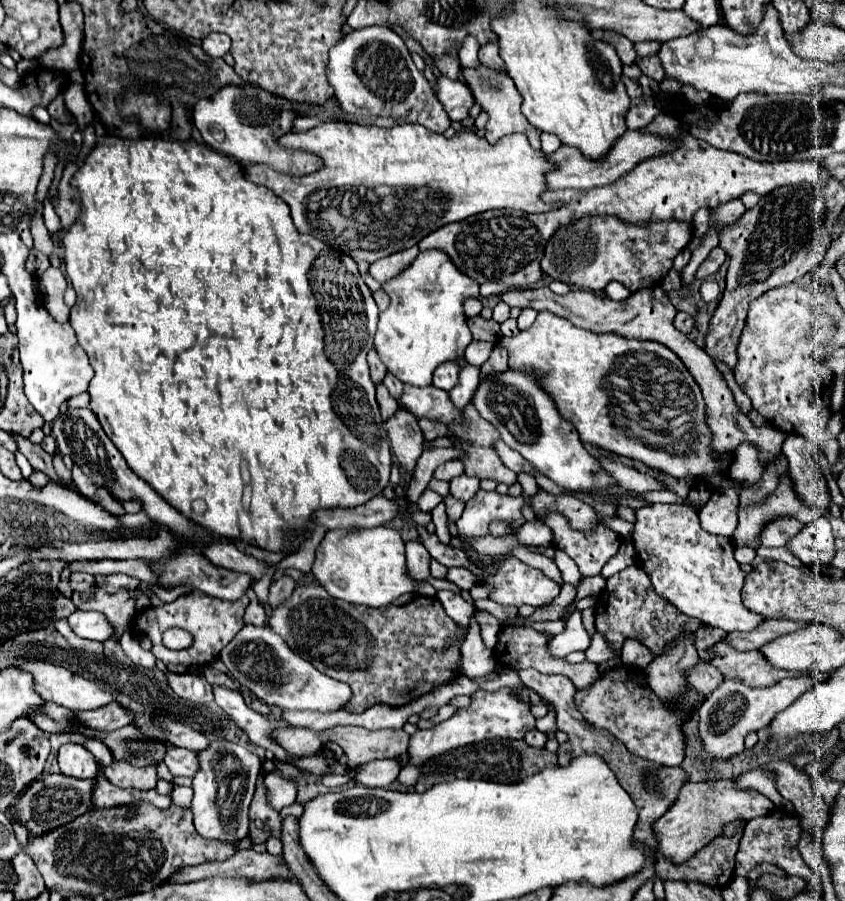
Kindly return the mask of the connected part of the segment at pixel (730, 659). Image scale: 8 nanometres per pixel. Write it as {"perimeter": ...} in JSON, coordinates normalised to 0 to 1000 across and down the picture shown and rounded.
{"perimeter":[[[849,714],[844,720],[846,729],[841,736],[858,749],[877,754],[886,762],[908,762],[917,760],[929,751],[946,751],[953,747],[915,743],[908,731],[903,731],[901,723],[872,723],[860,714]]]}

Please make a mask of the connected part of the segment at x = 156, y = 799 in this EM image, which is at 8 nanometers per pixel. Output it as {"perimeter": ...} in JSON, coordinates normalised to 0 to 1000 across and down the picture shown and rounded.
{"perimeter":[[[120,856],[115,858],[112,865],[112,878],[110,878],[110,891],[112,896],[136,896],[136,893],[160,893],[160,891],[179,891],[188,898],[202,896],[202,885],[200,882],[188,882],[183,876],[179,878],[162,878],[162,876],[143,876],[131,871],[127,865],[122,865]]]}

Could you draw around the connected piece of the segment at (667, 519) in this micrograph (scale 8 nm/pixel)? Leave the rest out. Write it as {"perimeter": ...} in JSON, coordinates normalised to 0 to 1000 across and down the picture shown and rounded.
{"perimeter":[[[785,558],[754,565],[749,596],[751,609],[756,612],[756,627],[770,640],[775,656],[796,669],[806,680],[822,685],[834,694],[851,696],[858,703],[884,703],[905,689],[905,685],[886,678],[877,669],[882,636],[867,618],[870,607],[865,598],[832,589],[827,572],[820,565]]]}

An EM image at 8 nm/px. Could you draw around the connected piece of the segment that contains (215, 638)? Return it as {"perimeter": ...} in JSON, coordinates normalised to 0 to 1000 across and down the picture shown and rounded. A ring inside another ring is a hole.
{"perimeter":[[[238,656],[224,658],[224,660],[214,660],[209,663],[205,669],[195,669],[186,676],[174,674],[174,678],[169,678],[167,683],[162,680],[157,687],[160,700],[167,705],[176,705],[181,711],[181,727],[186,731],[191,731],[195,738],[198,736],[219,736],[219,738],[247,738],[252,729],[259,727],[259,723],[280,705],[280,700],[290,694],[288,691],[288,680],[295,671],[295,663],[285,663],[283,667],[264,667],[250,660],[240,660]],[[200,696],[214,696],[219,700],[224,700],[231,707],[231,714],[226,716],[226,720],[217,720],[217,723],[195,723],[193,714],[191,714],[191,705],[195,698]]]}

